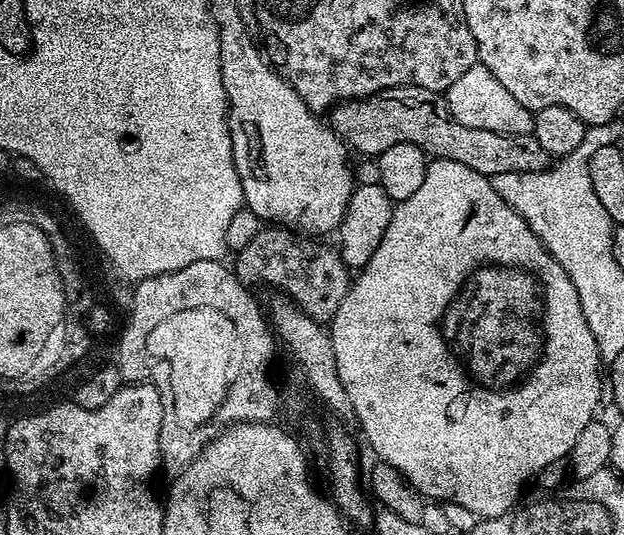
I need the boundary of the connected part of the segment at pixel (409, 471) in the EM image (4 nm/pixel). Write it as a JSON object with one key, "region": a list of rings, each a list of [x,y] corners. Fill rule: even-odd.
{"region":[[[432,158],[426,168],[426,180],[420,185],[418,192],[414,192],[414,196],[393,205],[390,225],[386,228],[386,236],[382,236],[382,244],[378,244],[374,256],[370,256],[368,263],[357,274],[360,275],[357,278],[355,275],[351,279],[346,296],[342,300],[342,304],[338,304],[338,312],[332,317],[330,335],[338,377],[342,380],[347,395],[350,396],[350,404],[354,406],[358,429],[360,428],[361,432],[364,433],[365,440],[372,445],[373,452],[377,454],[375,457],[379,461],[393,466],[419,494],[424,495],[425,499],[439,500],[441,503],[462,504],[464,507],[470,508],[470,512],[474,512],[481,519],[493,518],[511,510],[513,506],[517,505],[519,498],[516,497],[519,496],[524,481],[527,478],[528,481],[535,479],[540,470],[545,468],[546,464],[550,464],[550,460],[567,459],[574,448],[574,440],[578,440],[578,436],[582,433],[582,428],[586,428],[586,424],[590,424],[597,417],[596,405],[600,402],[600,390],[602,394],[602,363],[598,356],[598,344],[594,344],[594,332],[590,332],[590,324],[586,324],[586,316],[582,316],[582,304],[578,300],[578,292],[574,288],[570,276],[566,276],[566,268],[562,268],[562,264],[558,260],[554,260],[554,256],[545,248],[542,240],[538,240],[538,236],[532,231],[530,224],[518,212],[514,212],[514,208],[510,208],[510,204],[506,204],[506,200],[502,200],[502,196],[498,196],[498,192],[494,192],[491,181],[486,175],[474,172],[474,168],[466,168],[466,164],[458,164],[458,160]]]}

